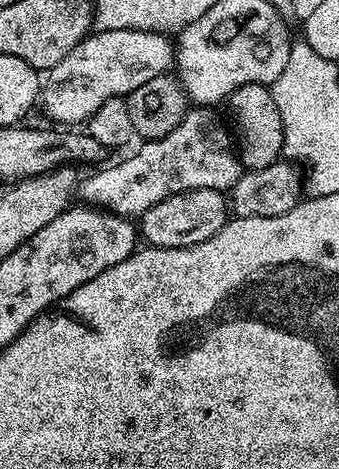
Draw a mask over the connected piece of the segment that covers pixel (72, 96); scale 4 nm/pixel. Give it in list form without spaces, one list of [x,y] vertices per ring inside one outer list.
[[[96,31],[84,38],[78,46],[53,69],[48,71],[39,95],[45,114],[57,124],[88,123],[89,117],[112,98],[125,98],[135,88],[166,73],[175,60],[175,46],[164,33],[155,31]]]

